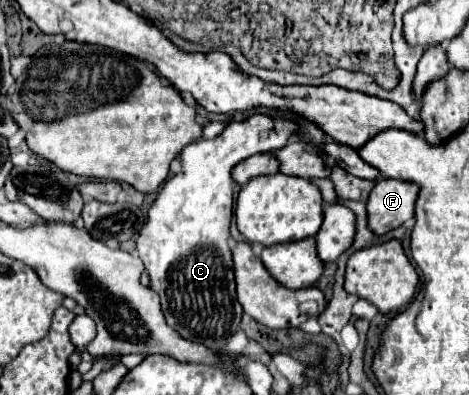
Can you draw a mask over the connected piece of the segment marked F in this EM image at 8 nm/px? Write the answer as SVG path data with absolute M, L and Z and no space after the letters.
M377 179L369 201L369 229L377 235L383 235L391 229L397 229L403 221L413 217L419 185L399 181L399 179Z

